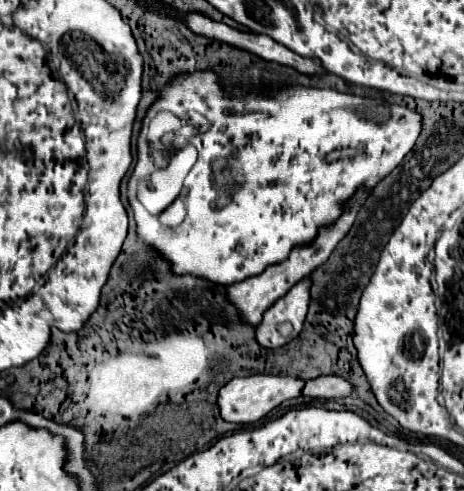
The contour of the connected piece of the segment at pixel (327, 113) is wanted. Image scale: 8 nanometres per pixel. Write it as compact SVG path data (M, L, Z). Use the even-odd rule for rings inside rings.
M213 72L177 76L177 80L161 92L161 98L149 108L147 116L153 116L159 110L169 110L179 118L185 118L187 112L199 112L211 122L211 128L195 138L199 158L185 178L187 192L183 194L183 202L187 216L177 228L163 226L159 218L149 214L137 200L137 182L143 178L151 180L155 172L155 158L145 164L145 132L141 130L137 166L129 180L129 204L133 208L137 232L173 264L173 272L205 276L207 280L225 286L255 276L269 264L283 262L291 248L309 244L321 226L332 224L341 216L343 202L351 198L359 186L365 184L367 188L373 188L405 158L423 128L419 112L383 100L339 94L331 88L317 90L295 86L279 92L269 90L257 96L235 90L235 96L229 98ZM319 124L329 126L327 132L321 134L331 136L329 140L313 138L317 136L315 126Z

